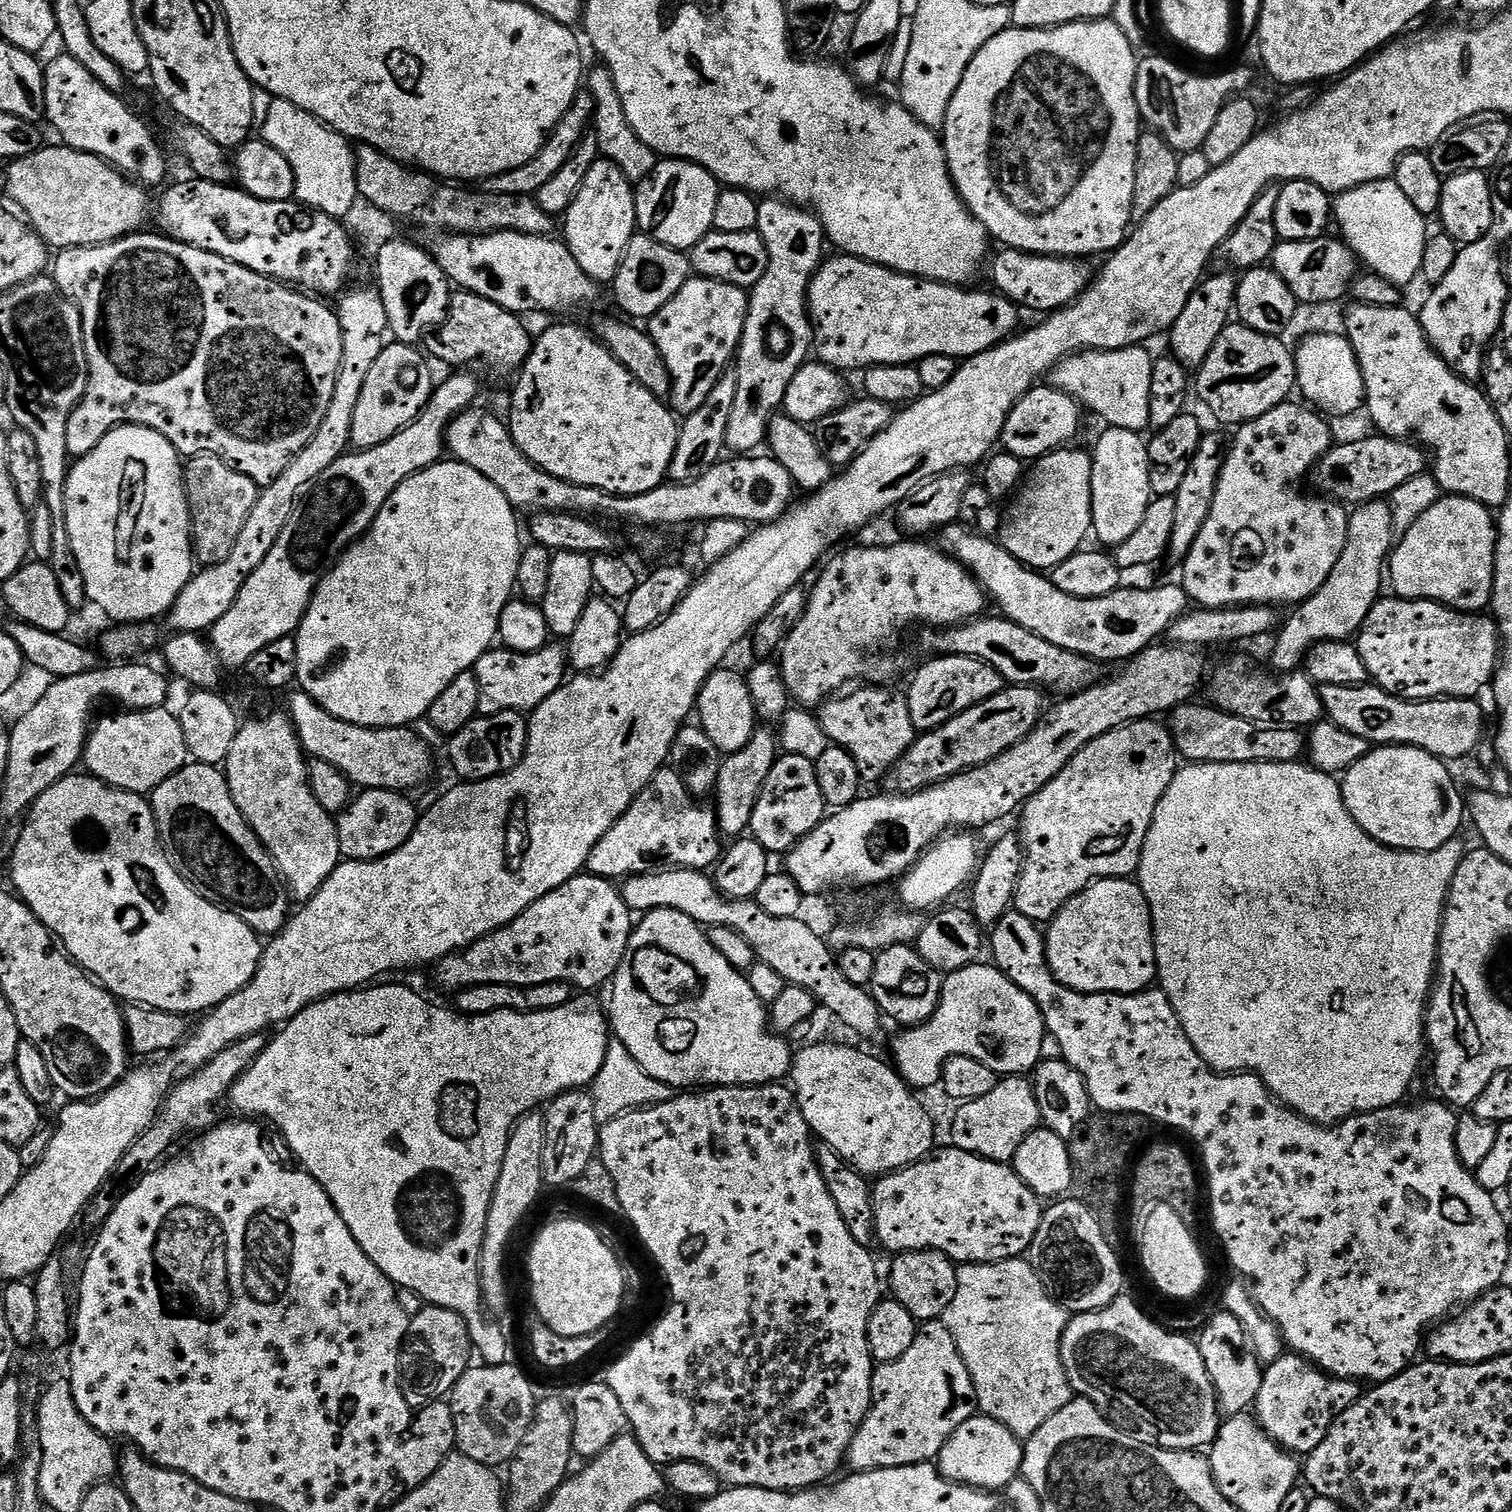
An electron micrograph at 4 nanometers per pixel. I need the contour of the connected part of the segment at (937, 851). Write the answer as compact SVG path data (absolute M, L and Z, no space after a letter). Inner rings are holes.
M948 834L936 841L920 860L898 881L900 887L899 903L909 910L921 914L947 905L948 900L959 888L971 885L982 859L982 848L976 845L972 834ZM927 908L932 908L928 909Z

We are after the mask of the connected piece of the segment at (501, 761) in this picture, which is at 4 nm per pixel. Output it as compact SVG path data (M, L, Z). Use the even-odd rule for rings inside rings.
M503 712L493 716L479 715L465 728L458 730L446 744L448 760L454 771L464 782L488 780L491 776L502 776L523 758L528 745L528 720L518 712Z

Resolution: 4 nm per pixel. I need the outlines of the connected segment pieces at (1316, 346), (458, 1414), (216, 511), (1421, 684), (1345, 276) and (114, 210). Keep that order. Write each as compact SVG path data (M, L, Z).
M1316 332L1294 348L1296 388L1315 411L1328 418L1352 416L1359 408L1361 411L1365 407L1362 370L1358 366L1354 346L1347 336L1336 332Z
M512 1362L476 1367L469 1367L451 1390L450 1428L459 1455L474 1458L474 1462L482 1462L496 1470L499 1464L504 1466L511 1462L518 1446L522 1446L522 1438L526 1438L532 1420L536 1417L538 1395L532 1389L527 1374L515 1368Z
M201 454L191 457L184 464L184 489L192 519L195 563L207 566L222 562L222 558L227 558L230 550L234 550L234 542L238 542L238 534L242 526L246 526L250 510L254 510L258 485L222 458Z
M1391 599L1376 601L1354 640L1371 683L1404 700L1476 698L1491 685L1502 655L1500 629L1491 615L1457 612L1432 600Z
M1325 234L1313 240L1280 240L1276 248L1272 251L1270 267L1290 286L1294 298L1301 305L1304 304L1332 304L1335 300L1340 300L1343 296L1349 295L1352 281L1358 275L1358 261L1352 249L1344 243L1343 239L1335 238L1331 240L1331 235Z
M41 146L34 154L26 154L26 158L11 161L4 176L4 184L8 187L7 199L13 205L17 204L15 207L22 213L23 219L44 239L49 249L93 248L95 244L109 244L111 240L120 240L145 227L144 219L150 216L150 200L148 204L148 196L144 193L147 191L141 185L129 180L117 168L94 154L67 146L59 147Z

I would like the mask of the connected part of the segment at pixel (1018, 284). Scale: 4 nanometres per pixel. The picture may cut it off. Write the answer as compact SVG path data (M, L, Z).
M1001 247L999 251L987 265L988 276L993 284L991 287L1021 309L1029 308L1039 314L1051 314L1079 298L1090 283L1090 272L1088 276L1088 268L1084 265L1087 263L1079 259L1039 256L1033 252L1019 252L1016 248Z

